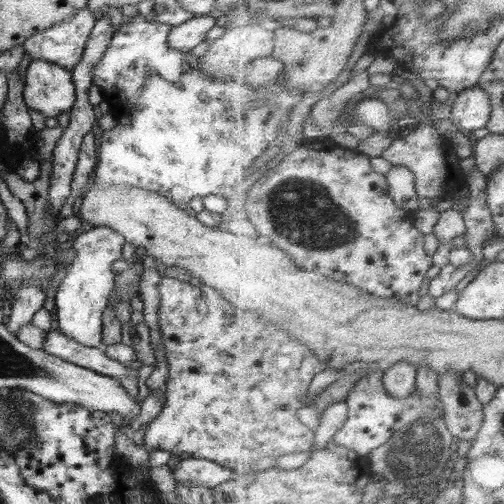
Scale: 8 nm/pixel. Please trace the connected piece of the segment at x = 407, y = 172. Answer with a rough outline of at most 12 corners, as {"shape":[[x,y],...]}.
{"shape":[[394,166],[387,177],[392,196],[405,210],[421,209],[416,173]]}

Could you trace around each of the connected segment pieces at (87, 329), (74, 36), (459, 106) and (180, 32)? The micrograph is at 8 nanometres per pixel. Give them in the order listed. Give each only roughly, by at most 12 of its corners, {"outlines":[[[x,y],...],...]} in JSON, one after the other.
{"outlines":[[[89,226],[56,290],[58,330],[102,346],[125,236]],[[86,6],[29,36],[30,58],[72,70],[96,21]],[[478,85],[458,95],[452,116],[463,132],[486,128],[494,110]],[[196,16],[168,35],[169,45],[194,52],[212,29],[212,16]]]}

